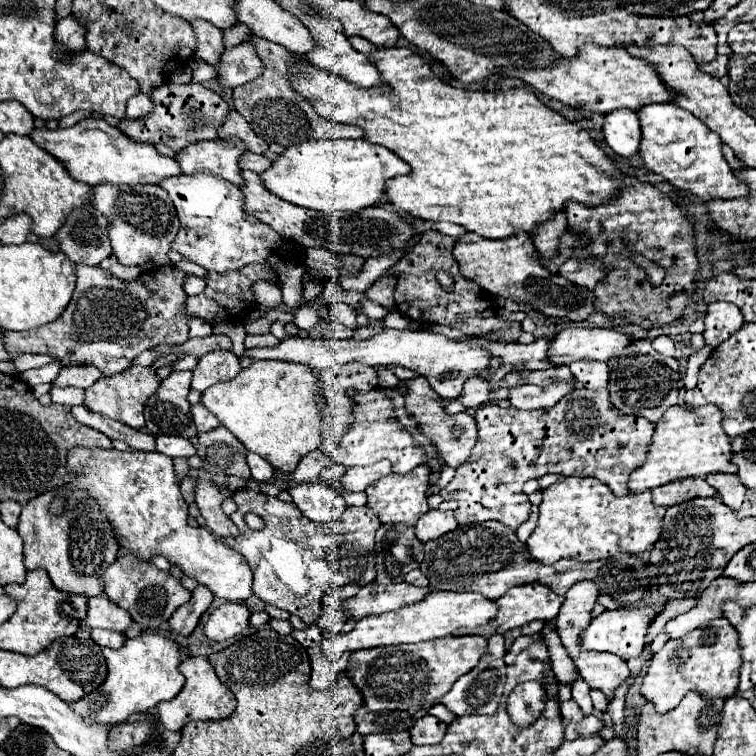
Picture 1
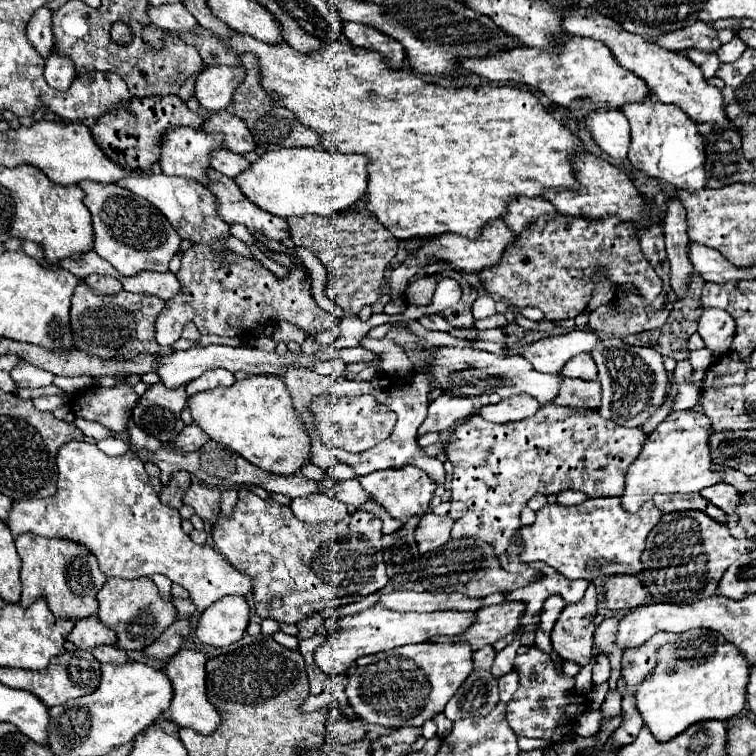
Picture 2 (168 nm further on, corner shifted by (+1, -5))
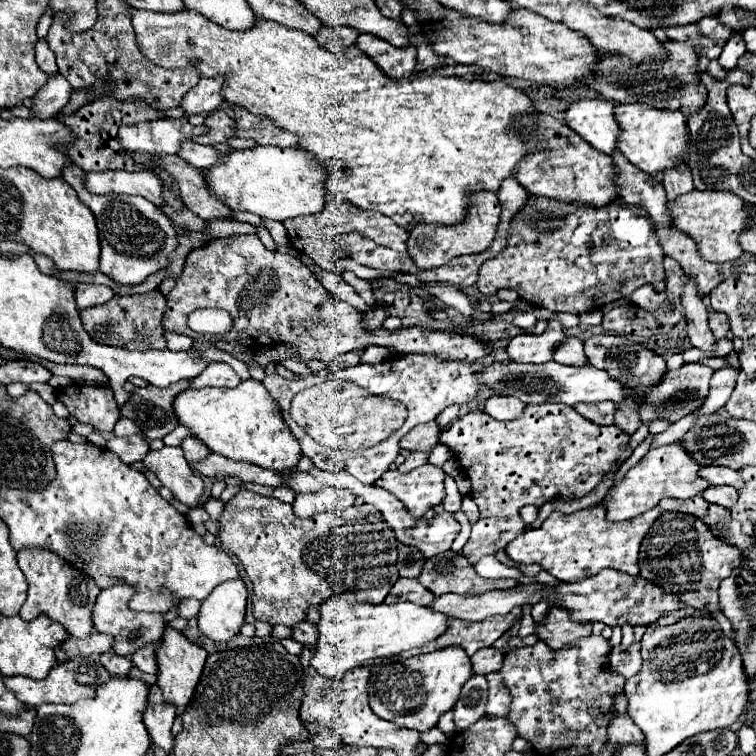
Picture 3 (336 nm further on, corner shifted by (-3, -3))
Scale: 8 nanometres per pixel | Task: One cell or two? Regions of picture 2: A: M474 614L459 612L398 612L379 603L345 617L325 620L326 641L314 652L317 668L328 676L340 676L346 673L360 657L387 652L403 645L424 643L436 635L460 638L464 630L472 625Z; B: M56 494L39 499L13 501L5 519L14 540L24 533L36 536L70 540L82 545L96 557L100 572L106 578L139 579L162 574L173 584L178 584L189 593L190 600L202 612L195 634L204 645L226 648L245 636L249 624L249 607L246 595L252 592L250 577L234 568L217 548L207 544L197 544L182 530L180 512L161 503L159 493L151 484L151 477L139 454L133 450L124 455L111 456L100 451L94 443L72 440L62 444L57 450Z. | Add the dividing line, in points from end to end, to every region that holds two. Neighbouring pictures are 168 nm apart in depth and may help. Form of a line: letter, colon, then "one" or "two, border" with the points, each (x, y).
A: one
B: two, border (244, 596), (240, 594), (221, 596), (202, 612)

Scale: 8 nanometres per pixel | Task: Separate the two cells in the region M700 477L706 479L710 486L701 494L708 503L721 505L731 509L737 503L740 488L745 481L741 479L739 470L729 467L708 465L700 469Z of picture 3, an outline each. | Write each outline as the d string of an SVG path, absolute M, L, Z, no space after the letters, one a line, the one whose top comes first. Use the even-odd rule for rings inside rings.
M708 465L700 469L700 477L706 479L710 485L728 485L738 490L744 488L745 481L741 479L739 470L729 467Z
M710 485L701 494L703 499L708 503L721 505L727 509L731 509L737 503L739 498L739 490L728 485Z

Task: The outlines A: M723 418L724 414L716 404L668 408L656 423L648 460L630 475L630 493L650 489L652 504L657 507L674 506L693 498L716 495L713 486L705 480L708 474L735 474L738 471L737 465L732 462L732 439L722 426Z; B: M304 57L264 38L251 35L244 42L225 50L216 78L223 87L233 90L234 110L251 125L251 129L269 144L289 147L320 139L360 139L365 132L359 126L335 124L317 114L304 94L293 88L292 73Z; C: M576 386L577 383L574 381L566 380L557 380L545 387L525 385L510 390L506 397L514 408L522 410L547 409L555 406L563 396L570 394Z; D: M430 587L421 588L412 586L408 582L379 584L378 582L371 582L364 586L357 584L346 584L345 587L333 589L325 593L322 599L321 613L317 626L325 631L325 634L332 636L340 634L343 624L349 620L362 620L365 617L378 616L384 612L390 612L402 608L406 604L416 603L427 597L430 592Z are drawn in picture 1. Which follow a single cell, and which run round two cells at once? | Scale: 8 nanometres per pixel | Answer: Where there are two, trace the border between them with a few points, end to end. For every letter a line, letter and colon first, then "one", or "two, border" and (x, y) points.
A: two, border (704, 479), (698, 475), (688, 476), (668, 481), (650, 489)
B: two, border (250, 38), (256, 47), (256, 53), (263, 61), (264, 69), (255, 79), (232, 89)
C: one
D: two, border (360, 587), (355, 594), (349, 596), (343, 602), (343, 611), (348, 618)

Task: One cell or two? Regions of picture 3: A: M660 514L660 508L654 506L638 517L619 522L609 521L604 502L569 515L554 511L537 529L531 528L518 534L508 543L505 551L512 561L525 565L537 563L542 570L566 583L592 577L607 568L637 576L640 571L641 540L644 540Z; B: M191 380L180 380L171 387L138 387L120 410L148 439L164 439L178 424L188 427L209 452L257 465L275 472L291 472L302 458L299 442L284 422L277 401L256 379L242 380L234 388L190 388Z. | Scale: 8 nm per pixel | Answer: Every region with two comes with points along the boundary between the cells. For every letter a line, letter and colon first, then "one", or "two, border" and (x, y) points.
A: one
B: two, border (189, 388), (186, 388), (173, 401), (174, 414), (179, 422)

